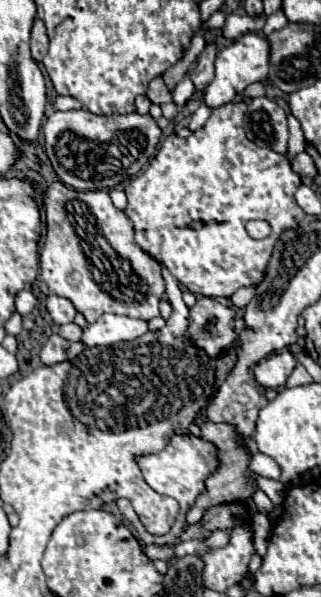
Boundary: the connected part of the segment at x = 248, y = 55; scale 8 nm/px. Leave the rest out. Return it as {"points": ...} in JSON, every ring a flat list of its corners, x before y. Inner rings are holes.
{"points":[[250,31,246,35,242,35,240,39,236,39,234,43,230,43,228,47,224,47,218,57,216,57,216,77,214,81,206,87,202,101,208,107,220,107,226,105,228,101,234,99,234,95,238,91,244,91,248,85,256,83,256,81,264,81,268,77,268,65,270,65,270,45,268,39]]}

